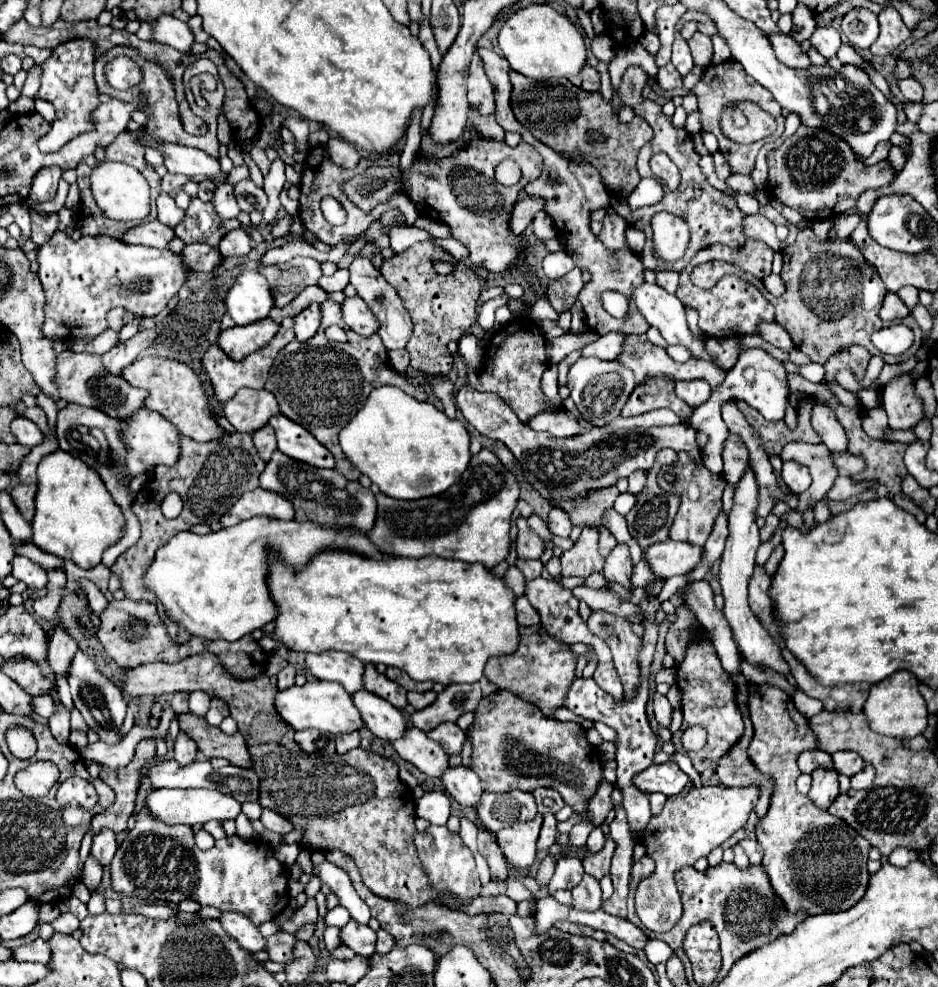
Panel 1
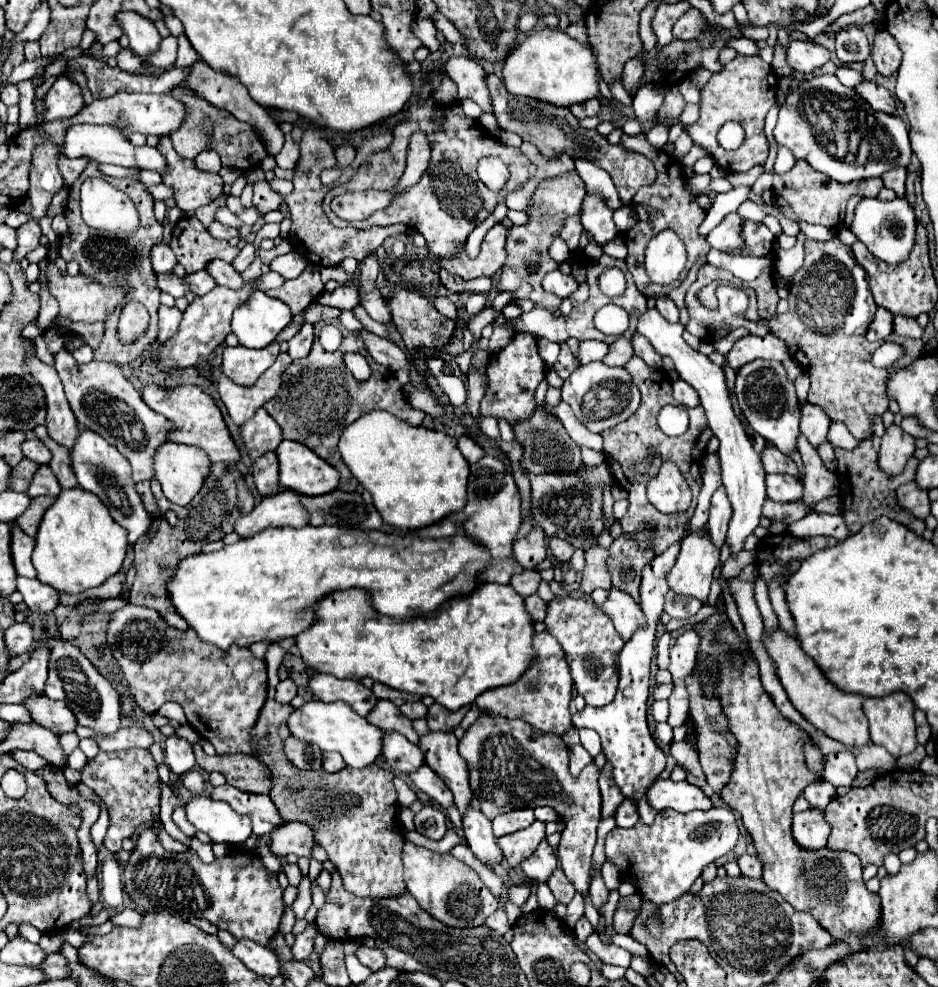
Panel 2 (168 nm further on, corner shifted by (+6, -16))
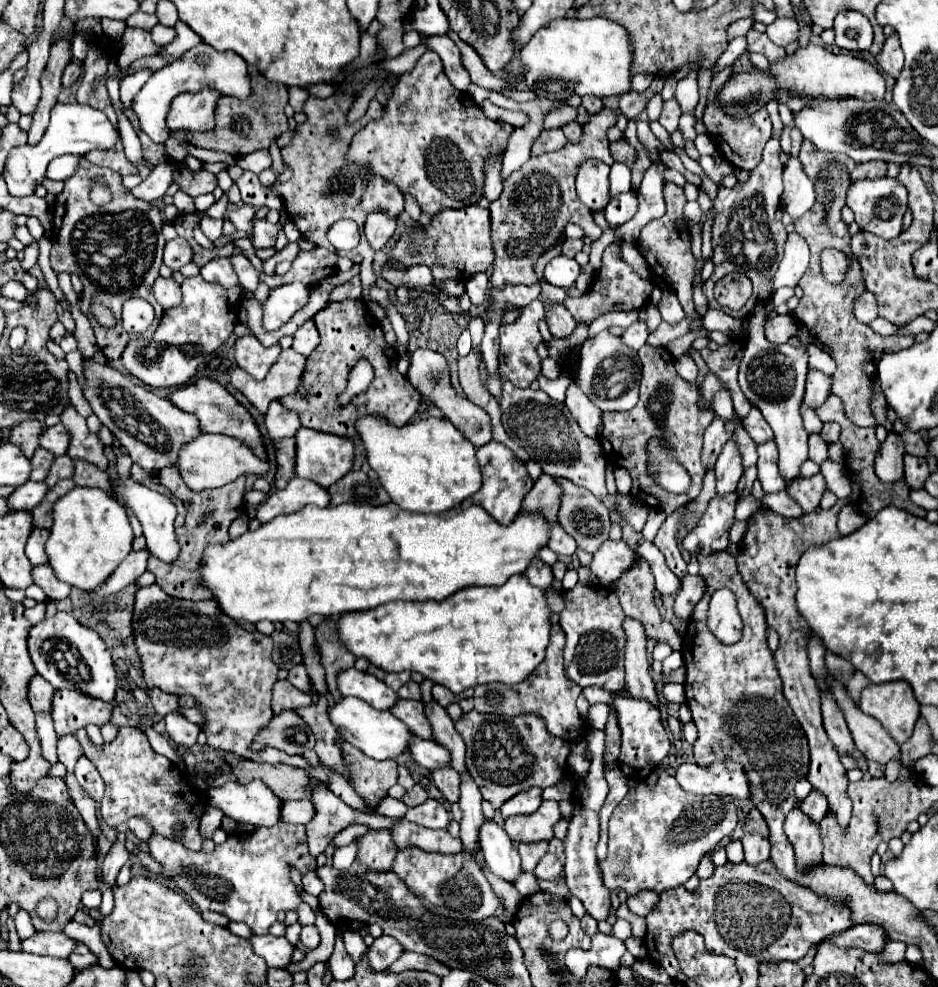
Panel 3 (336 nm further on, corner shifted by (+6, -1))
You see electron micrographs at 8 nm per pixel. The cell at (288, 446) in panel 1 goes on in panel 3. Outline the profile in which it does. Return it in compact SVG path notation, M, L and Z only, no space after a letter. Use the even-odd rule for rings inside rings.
M301 427L295 439L297 439L297 467L295 467L297 477L305 477L319 483L321 487L329 487L353 469L355 447L351 439L337 437L333 433L321 433L307 427Z

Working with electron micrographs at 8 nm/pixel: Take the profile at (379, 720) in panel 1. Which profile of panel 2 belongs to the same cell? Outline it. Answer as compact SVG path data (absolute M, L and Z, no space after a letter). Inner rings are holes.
M383 732L383 758L393 770L399 770L405 774L425 764L425 758L419 746L411 744L405 736L397 732Z

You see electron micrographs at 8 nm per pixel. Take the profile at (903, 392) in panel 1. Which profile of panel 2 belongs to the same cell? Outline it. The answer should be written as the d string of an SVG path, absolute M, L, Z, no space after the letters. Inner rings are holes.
M891 424L883 438L879 450L879 466L889 474L899 474L905 468L905 462L915 452L915 438L907 434L901 426Z

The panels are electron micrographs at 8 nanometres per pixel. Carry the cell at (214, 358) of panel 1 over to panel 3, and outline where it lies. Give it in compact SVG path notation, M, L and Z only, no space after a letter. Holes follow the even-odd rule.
M285 349L279 355L279 361L271 367L263 381L257 381L243 369L231 371L231 383L261 411L269 407L271 401L277 401L285 395L293 395L305 371L305 357L293 349Z

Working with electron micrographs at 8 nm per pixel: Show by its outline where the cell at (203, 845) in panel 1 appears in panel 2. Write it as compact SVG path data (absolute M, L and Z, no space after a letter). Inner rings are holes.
M160 781L161 799L160 799L160 820L166 832L177 841L189 846L191 838L187 837L179 828L173 823L171 815L173 810L184 805L184 803L174 798L171 789L162 781Z

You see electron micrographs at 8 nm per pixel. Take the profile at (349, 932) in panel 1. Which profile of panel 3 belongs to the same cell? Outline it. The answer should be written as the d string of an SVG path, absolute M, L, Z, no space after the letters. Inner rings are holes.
M381 935L367 951L369 951L369 963L373 965L373 969L385 971L393 961L397 961L397 957L401 957L405 949L401 949L401 945L393 941L393 937Z

